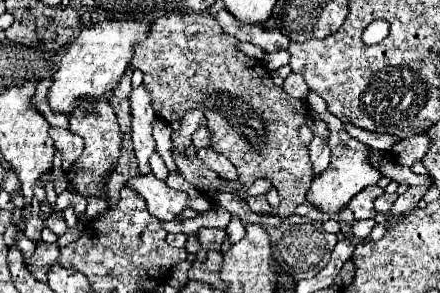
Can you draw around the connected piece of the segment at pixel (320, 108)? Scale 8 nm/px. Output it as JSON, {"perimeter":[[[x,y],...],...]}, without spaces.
{"perimeter":[[[314,90],[308,92],[308,104],[312,106],[312,110],[314,110],[314,112],[328,124],[328,128],[330,128],[330,140],[328,140],[328,144],[330,144],[330,150],[332,150],[332,160],[330,160],[330,166],[324,170],[324,174],[322,174],[322,176],[316,176],[316,178],[312,180],[312,186],[310,186],[310,190],[306,192],[306,200],[308,200],[314,208],[318,208],[318,210],[322,210],[322,212],[326,212],[326,214],[336,214],[336,212],[340,212],[342,208],[346,208],[348,202],[352,200],[352,196],[356,196],[360,190],[364,190],[364,188],[370,186],[370,184],[376,184],[376,182],[382,178],[382,174],[380,174],[374,166],[370,166],[370,148],[368,148],[366,144],[362,144],[360,140],[352,138],[352,136],[346,132],[344,124],[342,124],[336,116],[332,116],[332,114],[326,110],[326,102],[324,102]]]}

